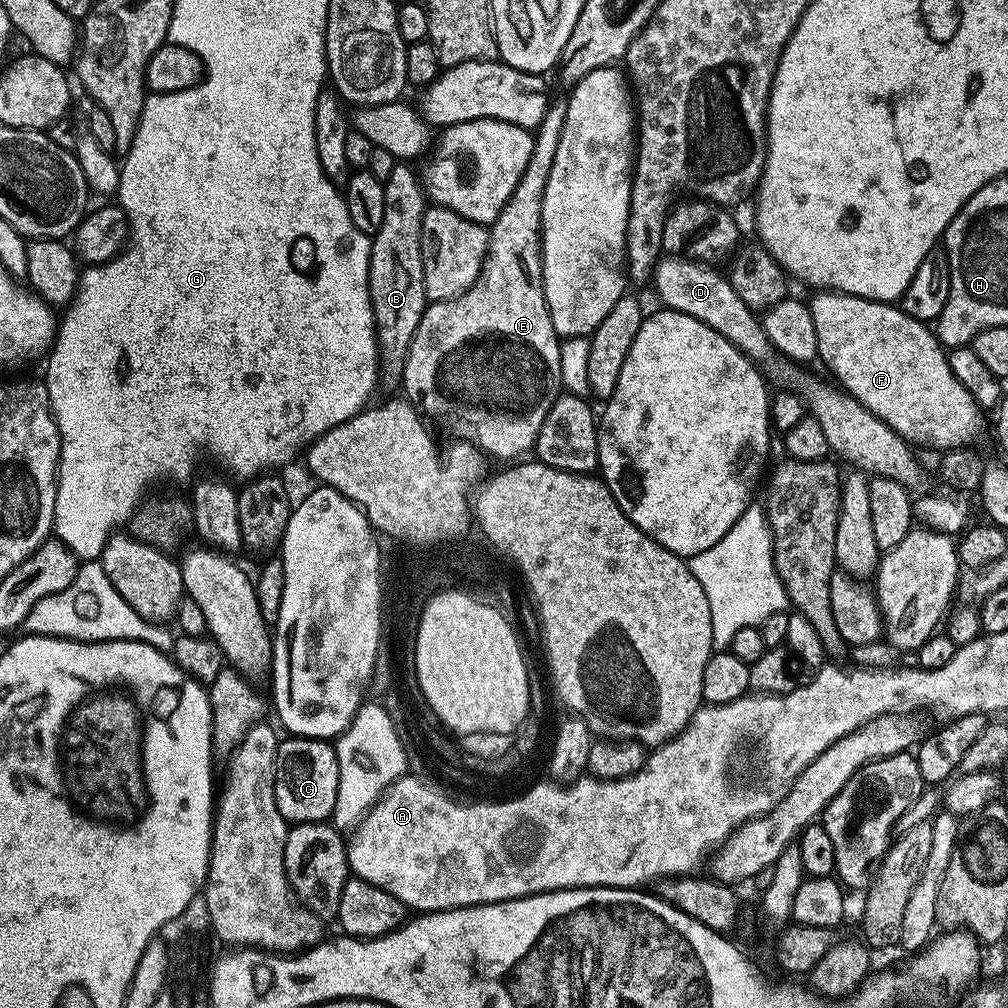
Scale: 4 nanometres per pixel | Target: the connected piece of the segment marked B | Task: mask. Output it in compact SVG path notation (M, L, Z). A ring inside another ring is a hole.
M398 164L385 181L384 222L372 240L371 304L380 344L380 386L383 391L392 392L388 394L397 393L403 385L406 358L430 303L425 294L422 258L422 222L428 209L428 199L419 175L416 176L411 168L408 164Z

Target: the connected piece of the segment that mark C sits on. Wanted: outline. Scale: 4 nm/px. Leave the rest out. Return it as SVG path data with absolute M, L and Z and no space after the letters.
M300 737L283 739L276 767L275 801L279 813L291 825L318 824L329 821L336 813L341 770L337 752L329 741Z

